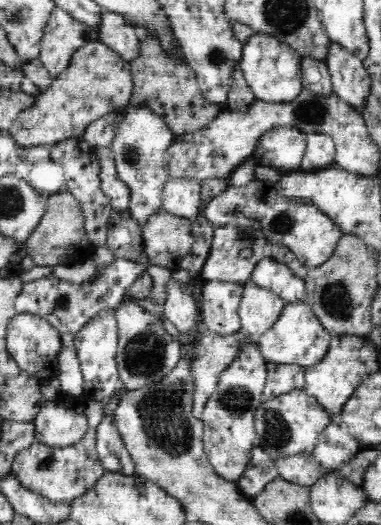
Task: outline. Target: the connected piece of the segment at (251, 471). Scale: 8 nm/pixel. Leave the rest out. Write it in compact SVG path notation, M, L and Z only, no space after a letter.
M254 446L250 451L250 459L242 477L235 481L236 489L247 499L258 495L268 481L279 476L275 460L260 446Z

